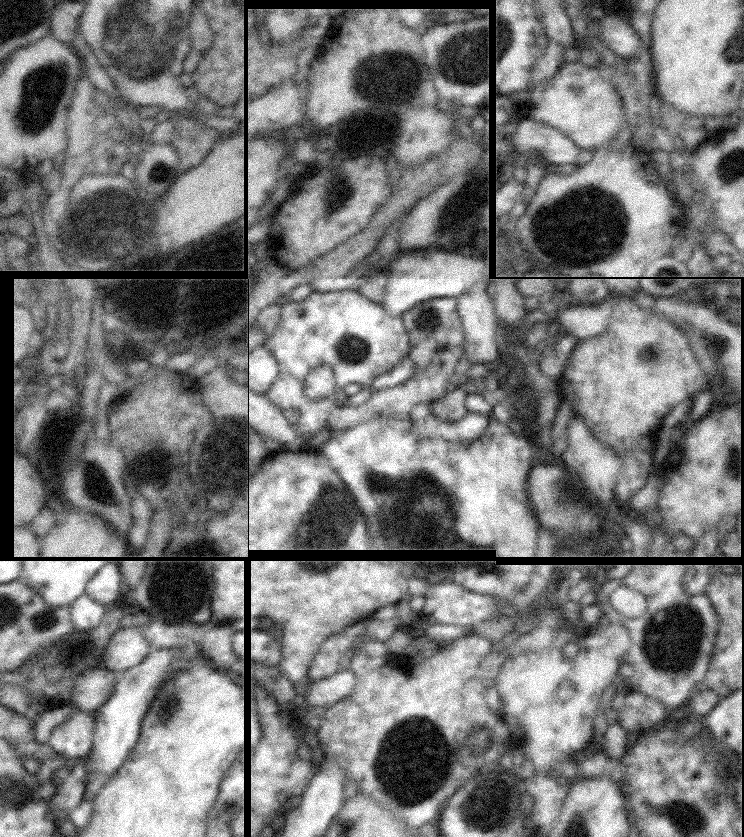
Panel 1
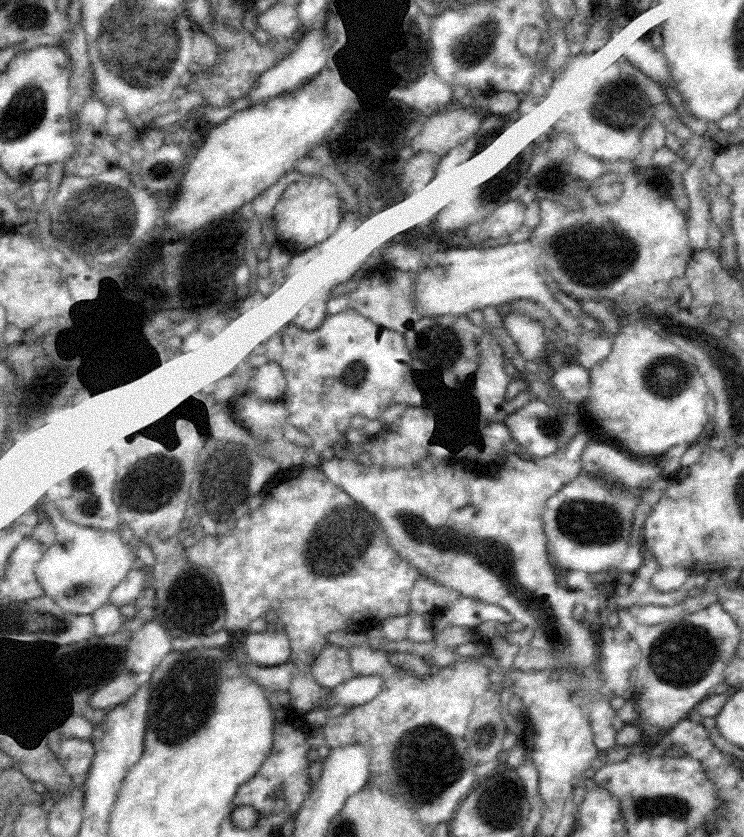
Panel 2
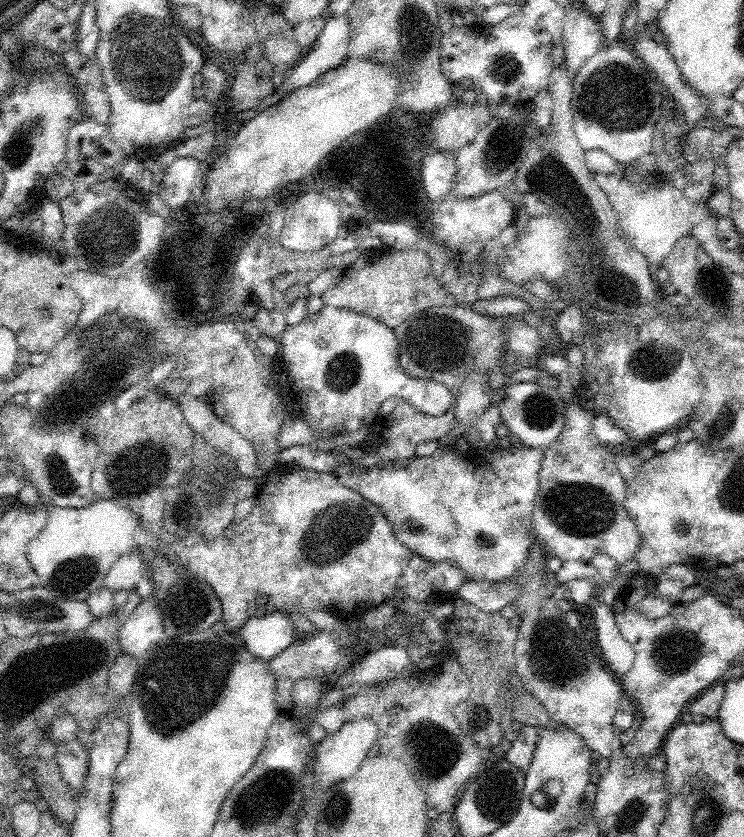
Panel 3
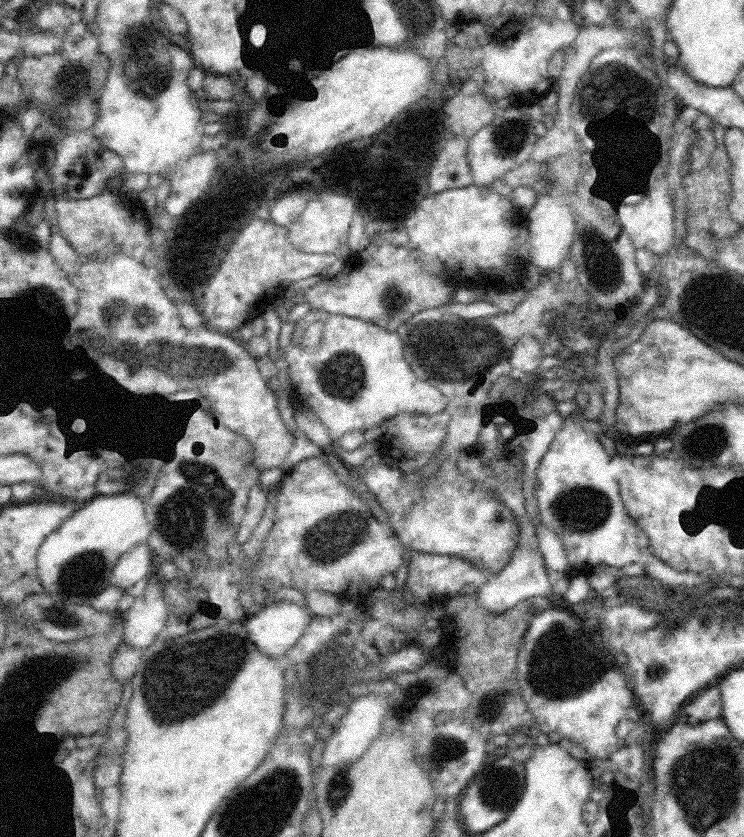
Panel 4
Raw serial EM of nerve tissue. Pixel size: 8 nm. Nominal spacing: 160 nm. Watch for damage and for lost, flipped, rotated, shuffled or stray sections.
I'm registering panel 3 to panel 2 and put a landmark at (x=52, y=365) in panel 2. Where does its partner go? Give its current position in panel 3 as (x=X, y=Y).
(x=67, y=386)

